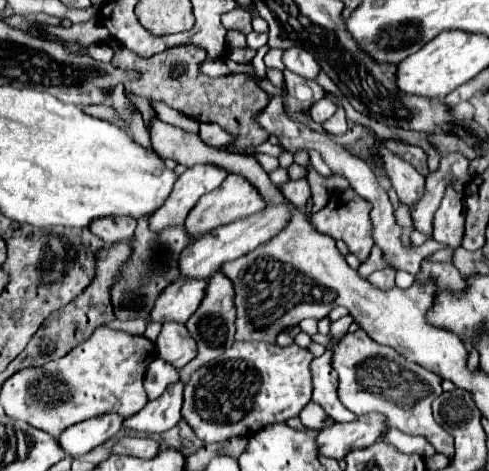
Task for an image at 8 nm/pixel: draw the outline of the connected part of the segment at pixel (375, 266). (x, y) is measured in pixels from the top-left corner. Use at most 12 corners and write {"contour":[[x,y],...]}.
{"contour":[[380,249],[370,251],[370,259],[360,263],[358,273],[368,277],[370,273],[384,269]]}

